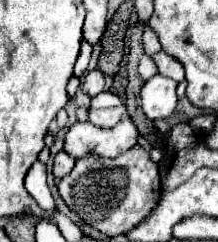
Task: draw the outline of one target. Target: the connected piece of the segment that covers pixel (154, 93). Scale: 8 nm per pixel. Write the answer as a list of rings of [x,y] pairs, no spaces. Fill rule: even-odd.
[[[155,74],[143,84],[141,104],[143,104],[143,114],[147,116],[147,120],[151,122],[165,120],[173,114],[177,106],[175,88],[177,88],[177,82],[161,74]]]

